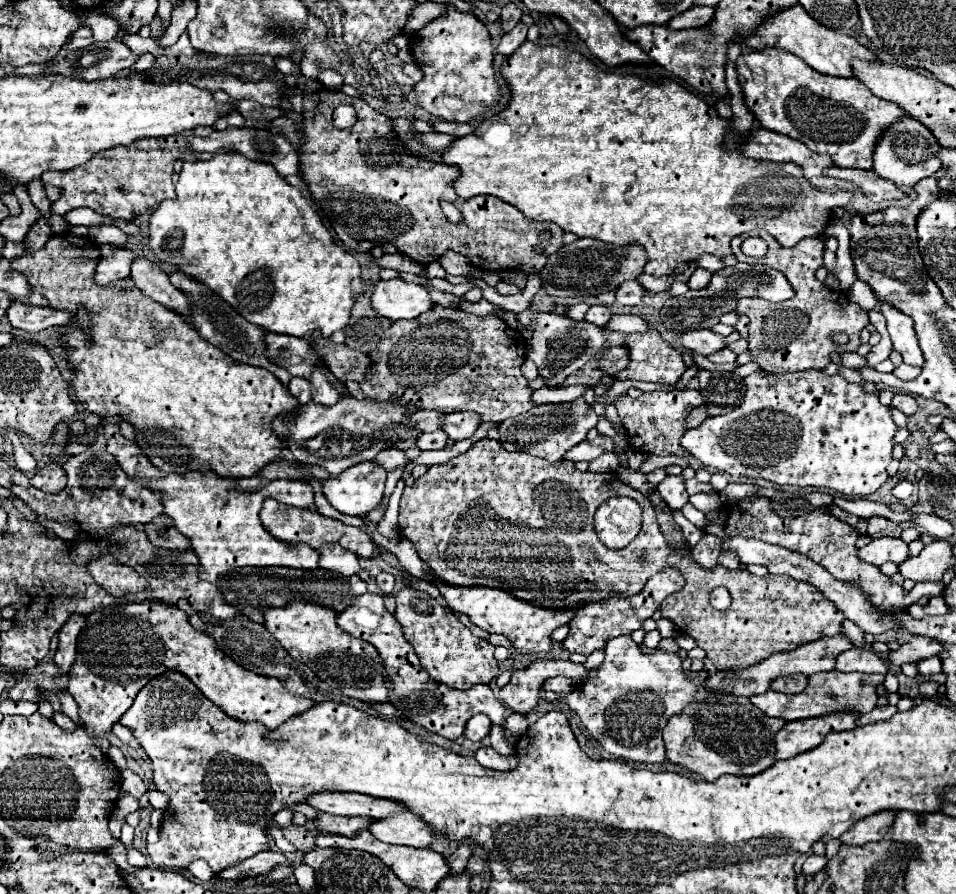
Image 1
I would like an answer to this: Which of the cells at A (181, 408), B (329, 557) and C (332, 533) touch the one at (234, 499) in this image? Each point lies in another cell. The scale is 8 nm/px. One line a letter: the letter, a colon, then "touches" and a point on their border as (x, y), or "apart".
A: touches (175, 471)
B: touches (320, 556)
C: touches (276, 537)

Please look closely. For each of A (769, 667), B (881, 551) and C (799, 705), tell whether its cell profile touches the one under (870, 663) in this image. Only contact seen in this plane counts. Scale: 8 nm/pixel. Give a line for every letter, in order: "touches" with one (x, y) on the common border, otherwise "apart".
A: touches (840, 653)
B: apart
C: touches (859, 671)

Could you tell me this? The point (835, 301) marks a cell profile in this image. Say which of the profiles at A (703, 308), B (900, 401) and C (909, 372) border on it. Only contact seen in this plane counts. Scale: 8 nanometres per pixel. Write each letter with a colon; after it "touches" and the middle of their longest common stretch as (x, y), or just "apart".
A: touches (763, 297)
B: apart
C: apart

